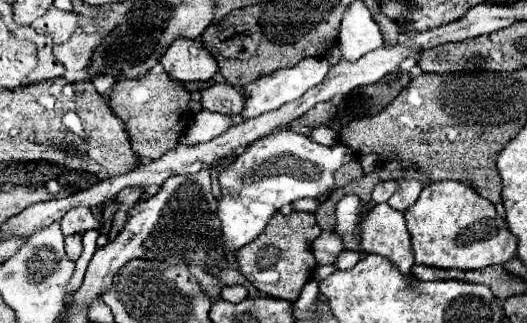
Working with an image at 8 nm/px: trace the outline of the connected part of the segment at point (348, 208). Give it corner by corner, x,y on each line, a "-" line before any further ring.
346,195
340,199
340,203
336,205
336,233
340,233
344,237
344,245
346,249
356,251
356,229
362,221
362,213
358,213
358,209
362,207
360,199
354,195

